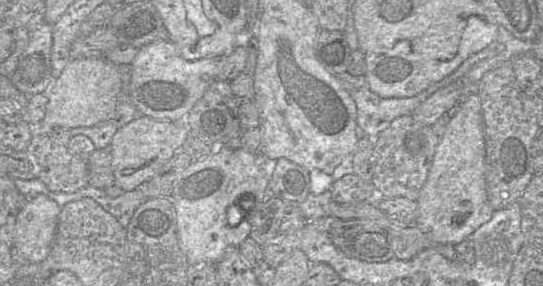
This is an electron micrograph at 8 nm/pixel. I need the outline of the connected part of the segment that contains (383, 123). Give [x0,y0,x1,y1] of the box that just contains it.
[352,80,447,138]

